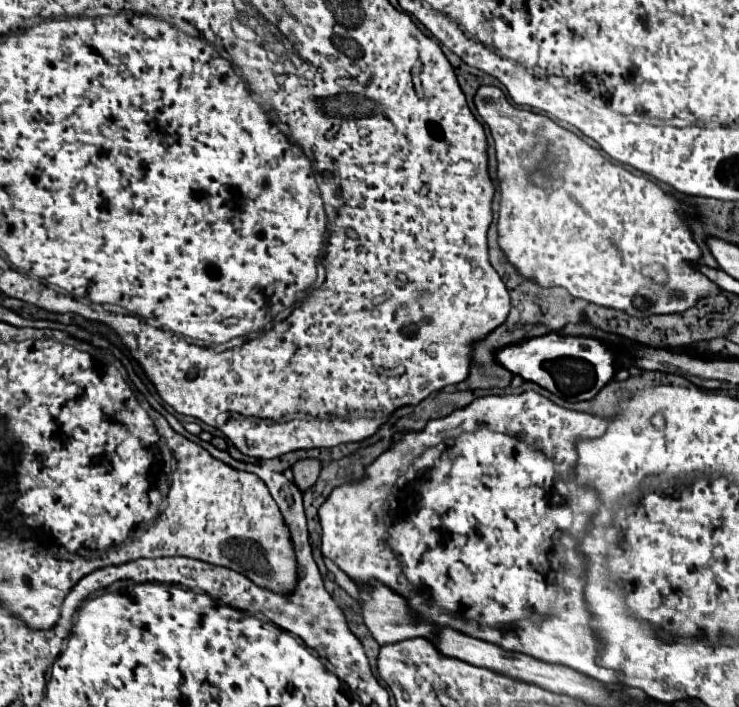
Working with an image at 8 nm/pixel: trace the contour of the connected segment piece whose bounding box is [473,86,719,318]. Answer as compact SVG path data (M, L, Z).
M479 86L473 102L479 116L489 126L497 150L497 176L501 186L497 224L499 246L519 274L535 278L541 286L563 286L575 298L625 310L637 318L683 312L701 296L719 290L707 276L687 264L689 260L701 260L701 250L679 214L681 204L657 186L662 182L611 158L580 130L574 134L545 114L518 106L512 99L507 100L508 97L497 86Z

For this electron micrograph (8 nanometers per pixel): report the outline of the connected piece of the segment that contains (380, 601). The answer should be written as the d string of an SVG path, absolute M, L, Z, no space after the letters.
M375 582L373 594L361 592L363 622L379 644L393 644L407 638L429 638L433 628L429 622L415 620L409 612L407 600Z

